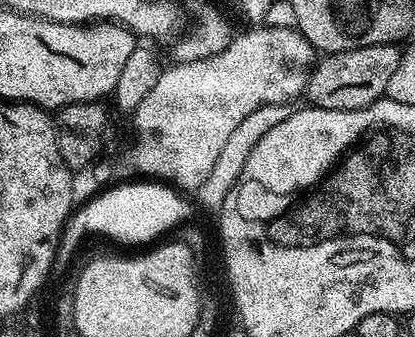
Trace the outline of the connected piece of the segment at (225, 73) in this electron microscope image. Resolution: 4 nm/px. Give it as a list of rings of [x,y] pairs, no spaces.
[[[251,27],[248,33],[232,36],[220,53],[201,61],[185,61],[172,64],[172,69],[164,68],[157,83],[150,88],[134,112],[130,114],[131,129],[135,132],[135,142],[131,145],[131,161],[135,169],[147,179],[158,179],[170,183],[180,190],[197,191],[213,163],[221,156],[229,135],[237,128],[237,123],[245,115],[253,115],[266,105],[285,105],[294,102],[294,97],[306,92],[306,76],[314,68],[317,51],[291,27]]]

